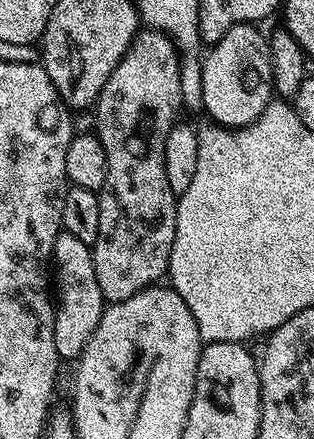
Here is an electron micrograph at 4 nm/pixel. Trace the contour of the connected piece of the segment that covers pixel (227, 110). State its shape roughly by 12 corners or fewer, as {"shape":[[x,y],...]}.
{"shape":[[231,28],[201,64],[218,126],[251,124],[274,97],[269,39]]}

